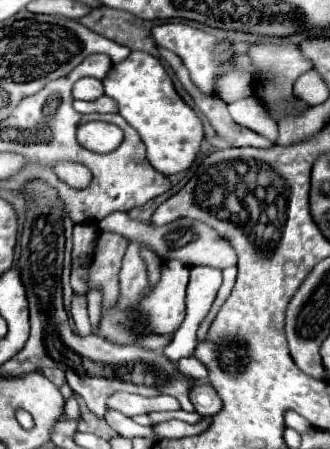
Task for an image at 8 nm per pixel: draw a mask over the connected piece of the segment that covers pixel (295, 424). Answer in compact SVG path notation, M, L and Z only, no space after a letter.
M292 410L286 412L284 421L287 428L295 428L298 433L304 433L307 429L311 428L310 423L304 417L300 417L298 413Z

